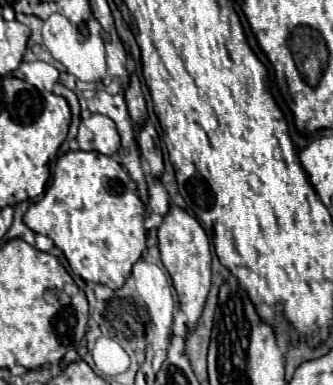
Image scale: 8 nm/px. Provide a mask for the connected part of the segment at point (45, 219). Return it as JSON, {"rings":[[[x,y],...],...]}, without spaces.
{"rings":[[[67,151],[56,161],[51,187],[39,201],[35,201],[27,209],[23,221],[35,233],[51,237],[55,245],[65,253],[73,273],[79,275],[83,281],[93,281],[111,289],[119,289],[131,275],[133,263],[141,257],[145,249],[145,207],[135,191],[131,191],[129,181],[129,173],[113,157],[97,151]]]}

